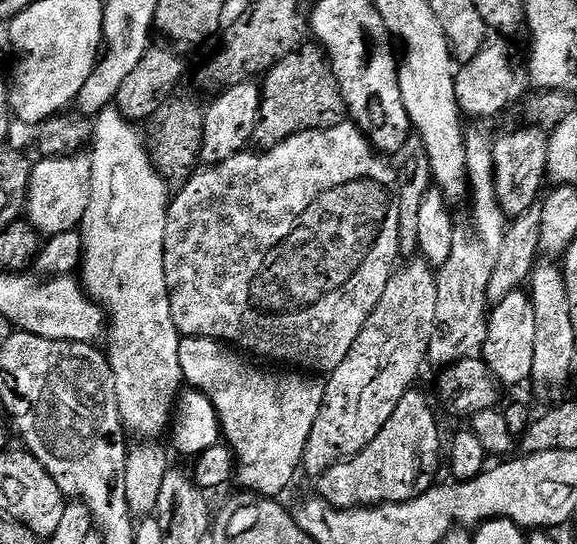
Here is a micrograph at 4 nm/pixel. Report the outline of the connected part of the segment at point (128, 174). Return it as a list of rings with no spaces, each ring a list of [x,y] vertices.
[[[112,106],[102,110],[95,119],[95,126],[90,132],[90,145],[88,153],[92,171],[89,173],[89,198],[85,206],[85,212],[82,216],[82,225],[80,235],[82,238],[82,254],[80,261],[80,273],[82,272],[81,285],[85,293],[89,295],[95,303],[105,311],[105,317],[108,319],[108,336],[110,334],[110,378],[114,381],[114,398],[118,401],[118,414],[122,417],[122,422],[130,430],[139,430],[141,437],[153,438],[161,435],[161,430],[168,427],[172,422],[172,415],[175,413],[176,399],[183,389],[184,379],[182,370],[178,366],[178,344],[180,335],[174,329],[174,321],[170,319],[170,296],[166,293],[166,273],[162,264],[162,244],[164,242],[164,228],[166,227],[166,212],[168,209],[168,188],[162,181],[162,178],[155,172],[154,166],[150,162],[149,151],[144,145],[141,133],[136,132],[137,127],[123,118],[122,114]]]

